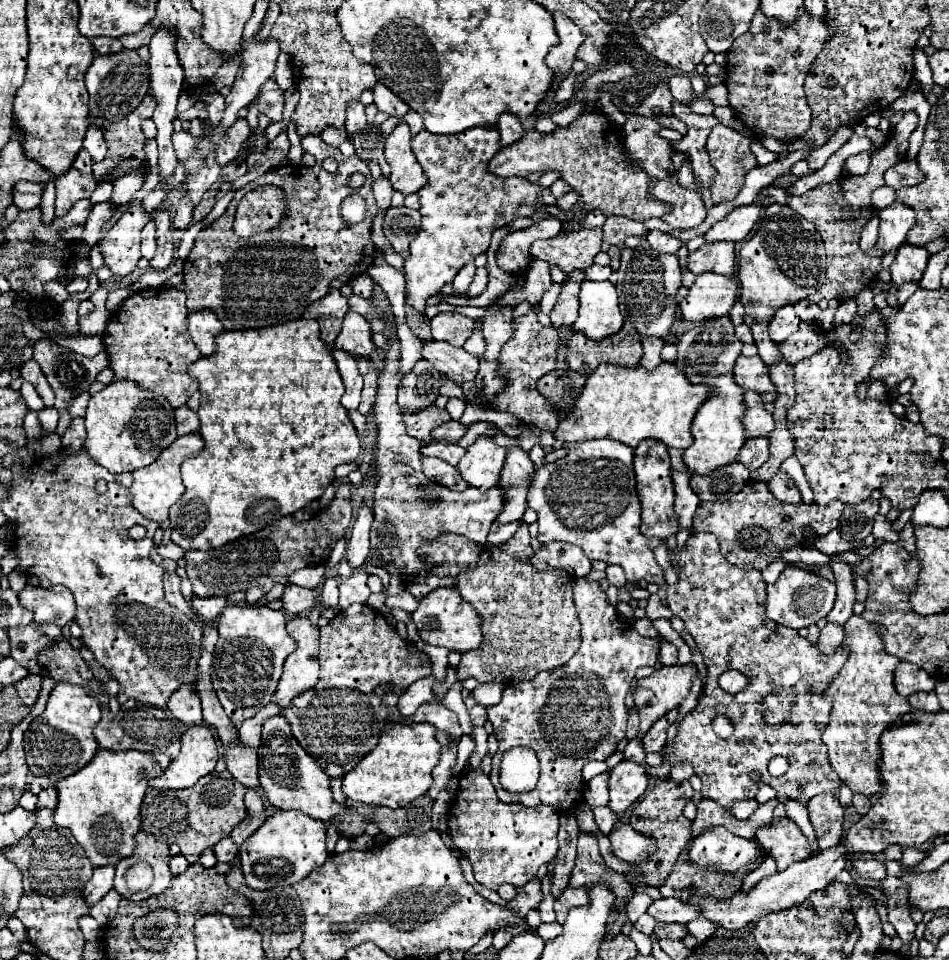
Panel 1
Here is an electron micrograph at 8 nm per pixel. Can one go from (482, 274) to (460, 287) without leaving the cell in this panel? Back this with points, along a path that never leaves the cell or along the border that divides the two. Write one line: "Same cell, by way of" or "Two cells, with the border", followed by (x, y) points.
Two cells, with the border (467, 294), (477, 269)

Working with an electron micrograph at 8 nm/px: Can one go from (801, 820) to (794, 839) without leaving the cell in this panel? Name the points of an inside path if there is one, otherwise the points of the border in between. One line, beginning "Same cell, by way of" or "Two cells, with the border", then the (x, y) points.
Two cells, with the border (787, 816), (788, 819), (792, 819), (803, 831), (814, 853)

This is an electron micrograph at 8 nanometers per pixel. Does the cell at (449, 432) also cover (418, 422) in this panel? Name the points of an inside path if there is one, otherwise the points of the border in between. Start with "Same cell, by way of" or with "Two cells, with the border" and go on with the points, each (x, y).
Two cells, with the border (431, 442), (432, 431), (436, 429), (437, 426), (443, 425), (444, 423), (447, 423), (451, 420)

